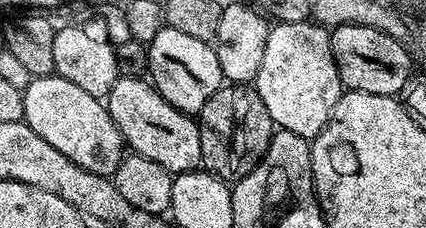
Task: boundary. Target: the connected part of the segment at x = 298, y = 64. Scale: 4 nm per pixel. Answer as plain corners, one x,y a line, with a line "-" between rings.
311,20
299,23
276,21
268,29
265,57
261,59
261,68
255,77
253,89
261,96
265,108
269,108
269,116
275,121
278,129
288,130
302,138
314,140
325,128
337,100
345,92
344,84
337,72
337,64
333,60
330,33

